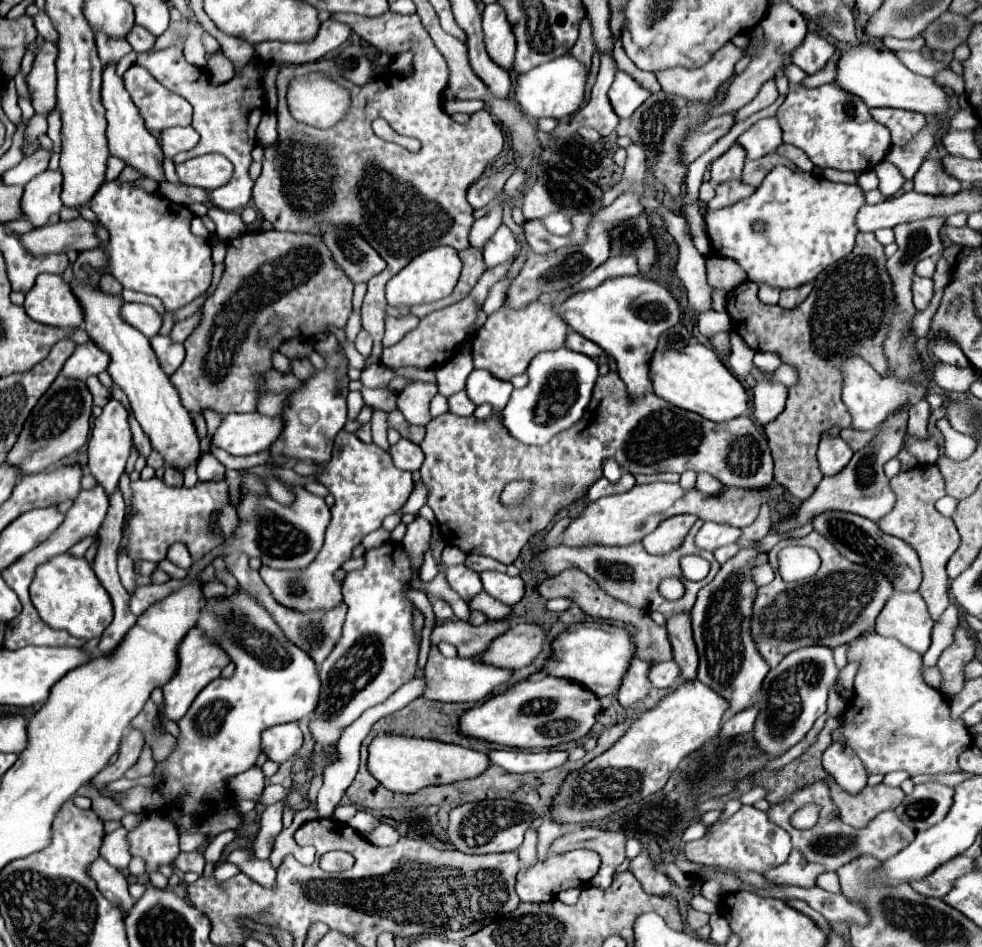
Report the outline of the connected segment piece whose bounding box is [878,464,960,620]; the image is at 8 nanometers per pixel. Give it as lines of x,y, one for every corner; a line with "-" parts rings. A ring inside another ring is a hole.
918,464
916,468
912,470
906,470
906,472
898,472
894,478
892,478
892,486
894,486
894,492
898,494
898,502
894,506
894,510
890,514
886,514
878,526
896,536
896,538
902,538
904,542
908,542
918,558
920,558
920,566
922,566
922,584
918,588
918,592
922,594
922,598
926,600
928,604
928,610
930,610
930,616
934,620
940,620
942,612
946,610
946,606
950,604
950,592
948,592
948,576
946,576
946,562
948,558
952,556
952,552
958,550
960,546
960,534
954,526
954,522
946,516
942,516
934,504
946,496
946,482
944,482
944,476
940,472
940,468
936,464

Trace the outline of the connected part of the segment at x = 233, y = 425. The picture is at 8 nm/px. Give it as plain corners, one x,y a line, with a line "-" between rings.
258,412
228,414
214,434
214,444
234,456
256,454
268,450
284,430
280,416
264,416

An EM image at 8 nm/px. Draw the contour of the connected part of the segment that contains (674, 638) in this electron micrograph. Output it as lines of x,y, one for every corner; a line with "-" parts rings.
670,614
666,620
668,638
674,650
674,662
678,662
682,670
682,680
696,678
698,670
698,652
692,638
692,626
690,626
690,614

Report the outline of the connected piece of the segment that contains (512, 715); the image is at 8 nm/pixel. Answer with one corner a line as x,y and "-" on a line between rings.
542,676
538,680
518,682
482,706
470,708
468,714
462,716
460,730
466,736
510,748
552,748
562,742
582,740
596,724
596,712
600,710
600,698
578,682

